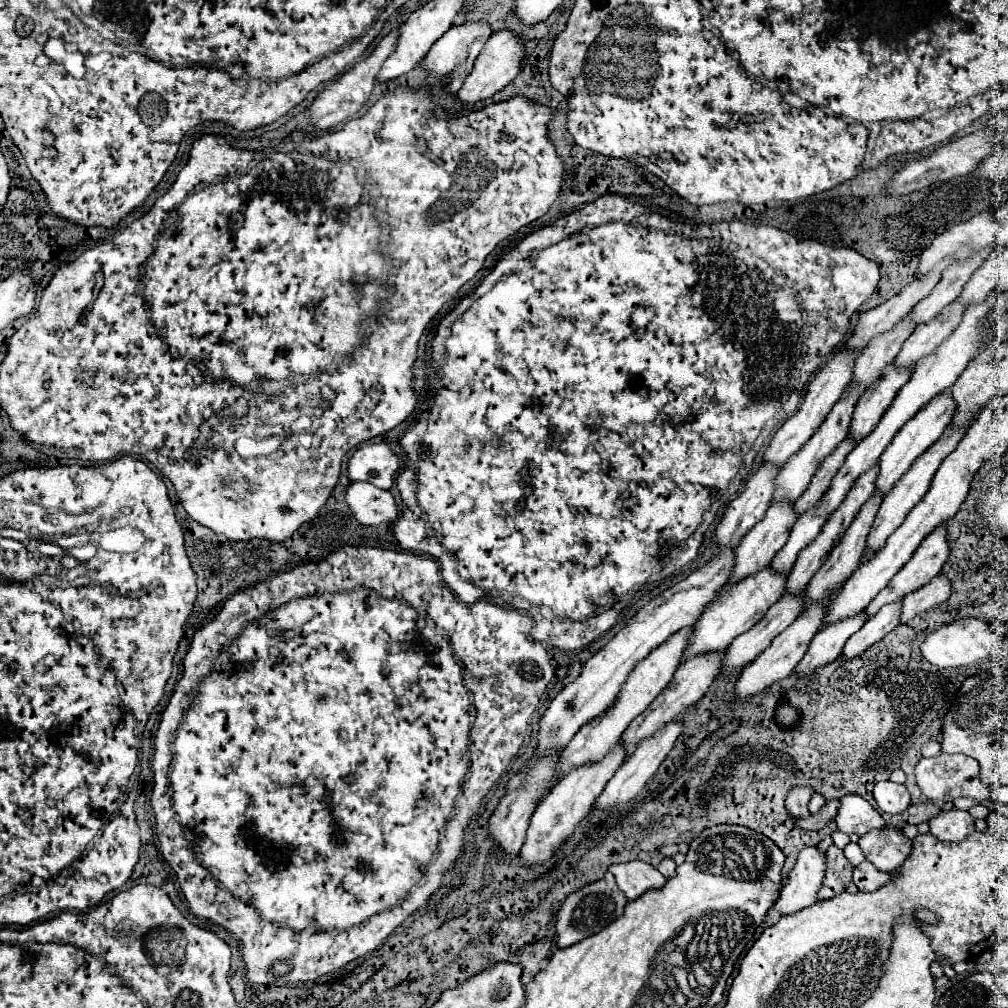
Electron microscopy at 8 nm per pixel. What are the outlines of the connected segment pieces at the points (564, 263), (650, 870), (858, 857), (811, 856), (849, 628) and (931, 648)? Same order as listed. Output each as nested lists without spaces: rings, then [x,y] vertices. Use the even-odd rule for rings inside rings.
[[[604,195],[604,197],[600,197],[600,199],[592,201],[592,203],[588,203],[586,207],[577,209],[569,215],[561,217],[553,224],[541,228],[523,238],[519,245],[516,245],[517,248],[515,250],[518,251],[518,253],[526,253],[526,257],[529,257],[532,253],[532,255],[534,255],[534,257],[532,257],[532,263],[528,263],[528,267],[524,267],[522,271],[514,271],[512,275],[502,275],[502,277],[500,277],[500,283],[496,283],[496,287],[492,287],[492,291],[488,291],[488,293],[492,293],[492,295],[488,295],[488,293],[482,295],[478,301],[474,301],[474,305],[472,305],[464,315],[460,315],[460,317],[454,321],[452,331],[450,331],[450,337],[445,338],[445,330],[437,327],[436,335],[431,342],[431,351],[433,343],[432,352],[446,352],[446,359],[440,364],[442,369],[440,382],[436,385],[432,384],[429,386],[430,392],[434,393],[434,403],[432,403],[432,407],[430,407],[430,411],[428,411],[428,421],[419,423],[424,428],[418,430],[418,425],[416,425],[412,431],[408,431],[408,433],[400,439],[400,445],[402,445],[402,449],[404,449],[404,453],[406,453],[404,469],[402,469],[402,471],[398,473],[398,477],[396,477],[396,485],[398,485],[398,491],[400,491],[400,497],[402,497],[402,513],[400,513],[400,517],[396,519],[396,523],[394,523],[394,533],[396,533],[396,539],[398,539],[400,547],[406,549],[406,551],[410,551],[410,549],[412,549],[412,539],[414,539],[414,541],[422,541],[422,539],[426,537],[426,523],[424,523],[424,519],[422,519],[422,511],[424,511],[426,517],[428,517],[430,527],[436,531],[436,539],[440,541],[440,545],[430,545],[430,557],[436,559],[436,551],[444,551],[444,547],[448,549],[448,553],[452,553],[452,555],[456,557],[456,561],[458,561],[458,571],[460,571],[458,581],[446,581],[446,583],[450,585],[450,589],[452,589],[464,603],[474,603],[474,601],[478,601],[478,599],[482,599],[482,597],[488,597],[488,593],[486,593],[486,591],[480,591],[480,587],[484,587],[484,589],[500,589],[502,598],[506,599],[511,607],[529,612],[533,616],[535,623],[530,631],[533,640],[538,642],[545,641],[565,651],[583,650],[597,637],[600,637],[602,633],[610,630],[614,626],[614,623],[616,623],[618,615],[620,615],[620,609],[624,609],[624,599],[618,599],[618,603],[616,603],[615,598],[622,597],[622,595],[624,595],[626,591],[630,591],[634,585],[646,583],[650,575],[658,573],[664,565],[668,565],[668,563],[680,553],[680,547],[684,547],[686,539],[702,525],[702,515],[704,515],[704,511],[712,505],[716,493],[722,493],[722,491],[728,487],[730,479],[738,473],[744,455],[750,451],[752,443],[758,439],[758,435],[760,435],[762,427],[766,425],[766,421],[770,421],[770,417],[780,417],[780,407],[784,407],[784,403],[792,403],[792,407],[798,407],[798,405],[802,403],[802,397],[804,397],[804,393],[806,393],[806,385],[812,381],[812,377],[814,377],[814,373],[816,373],[816,371],[808,371],[808,359],[824,359],[824,357],[830,357],[830,353],[834,351],[834,347],[846,337],[846,329],[848,329],[848,325],[850,325],[852,313],[854,313],[854,311],[856,311],[856,309],[858,309],[858,307],[860,307],[860,305],[876,291],[876,285],[878,285],[878,279],[880,279],[878,265],[876,265],[874,261],[862,257],[858,251],[854,251],[854,249],[844,249],[844,247],[842,247],[842,249],[834,249],[834,247],[828,247],[828,245],[824,245],[824,243],[810,241],[810,239],[806,239],[806,241],[804,241],[804,239],[796,239],[794,235],[784,233],[784,231],[780,231],[780,229],[776,229],[776,227],[772,227],[772,225],[753,226],[738,220],[721,222],[718,223],[718,225],[712,225],[712,227],[714,227],[714,231],[712,231],[712,235],[710,235],[712,239],[710,239],[710,237],[706,237],[706,239],[686,239],[686,237],[680,237],[680,235],[666,235],[664,231],[652,231],[652,229],[648,229],[648,227],[652,227],[652,229],[664,229],[664,217],[660,217],[658,213],[646,209],[644,205],[638,205],[638,203],[628,201],[626,197],[620,197],[620,195]],[[760,255],[764,255],[764,257],[770,255],[770,257],[774,257],[774,261],[772,261],[772,259],[764,261]],[[776,279],[784,279],[784,283],[788,283],[788,287],[794,287],[794,291],[798,293],[798,299],[800,299],[800,307],[804,309],[804,313],[806,313],[806,317],[808,317],[808,323],[806,323],[808,327],[802,323],[802,313],[792,305],[792,295],[776,295]]]
[[[644,861],[616,863],[608,867],[608,871],[616,877],[616,885],[630,901],[638,899],[650,889],[660,889],[666,883],[666,877],[654,865]]]
[[[850,842],[848,845],[846,845],[844,855],[846,855],[846,858],[854,867],[858,866],[865,860],[865,856],[857,843]]]
[[[818,845],[804,847],[798,853],[794,867],[790,869],[784,881],[784,887],[780,891],[774,909],[780,915],[790,915],[818,903],[816,893],[822,887],[824,869],[826,869],[826,853],[820,851]]]
[[[860,611],[854,617],[848,617],[848,619],[842,619],[840,623],[834,623],[832,627],[820,629],[814,635],[814,639],[810,641],[810,647],[808,647],[804,659],[798,663],[796,673],[800,677],[810,675],[816,667],[834,661],[842,653],[848,637],[854,635],[864,625],[866,619],[868,619],[868,615],[864,615],[864,611]]]
[[[958,619],[948,625],[942,625],[940,629],[934,629],[928,633],[928,637],[920,643],[920,651],[926,661],[930,661],[936,667],[960,667],[960,665],[974,665],[978,661],[984,661],[988,655],[994,653],[994,647],[1000,645],[1000,637],[992,633],[986,621],[980,619]]]

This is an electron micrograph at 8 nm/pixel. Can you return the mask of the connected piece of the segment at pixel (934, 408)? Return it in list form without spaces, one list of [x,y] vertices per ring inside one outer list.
[[[944,391],[936,399],[932,399],[932,403],[928,403],[928,407],[922,407],[914,415],[914,419],[908,419],[908,423],[894,435],[892,443],[886,447],[884,455],[880,457],[880,473],[876,479],[876,489],[882,491],[882,495],[886,495],[896,485],[896,481],[910,469],[910,465],[914,463],[914,459],[918,455],[922,455],[932,443],[936,443],[940,439],[944,429],[950,425],[954,413],[956,413],[956,401],[950,397],[948,391]]]

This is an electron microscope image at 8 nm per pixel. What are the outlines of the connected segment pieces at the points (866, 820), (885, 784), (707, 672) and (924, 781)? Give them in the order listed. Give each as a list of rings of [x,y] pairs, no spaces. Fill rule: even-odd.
[[[844,795],[840,799],[840,807],[838,807],[838,815],[836,815],[836,825],[840,831],[844,833],[858,833],[864,835],[870,829],[880,829],[884,827],[884,819],[880,817],[880,813],[860,795]]]
[[[880,781],[874,785],[874,799],[886,813],[902,813],[910,805],[910,793],[904,785],[892,781]]]
[[[696,655],[696,659],[688,659],[688,663],[682,663],[678,667],[678,671],[674,673],[672,681],[668,683],[668,687],[648,705],[648,709],[636,717],[630,727],[624,731],[622,735],[622,743],[628,749],[628,755],[634,753],[636,745],[640,743],[640,739],[650,737],[652,733],[656,733],[660,727],[664,727],[664,723],[672,721],[678,713],[682,713],[688,705],[696,703],[698,699],[704,697],[704,693],[708,691],[708,687],[712,685],[712,681],[716,679],[716,675],[720,673],[720,667],[724,663],[724,655]]]
[[[938,755],[938,757],[922,757],[916,765],[916,783],[922,793],[934,803],[948,803],[956,797],[974,797],[980,803],[990,799],[990,787],[978,777],[978,763],[966,755]]]

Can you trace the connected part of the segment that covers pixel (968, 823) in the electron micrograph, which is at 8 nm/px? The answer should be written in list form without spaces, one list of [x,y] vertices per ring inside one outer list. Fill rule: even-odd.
[[[950,809],[950,811],[940,811],[936,817],[928,821],[930,833],[936,835],[940,841],[954,843],[962,841],[966,835],[974,831],[974,817],[968,811],[960,809]]]

